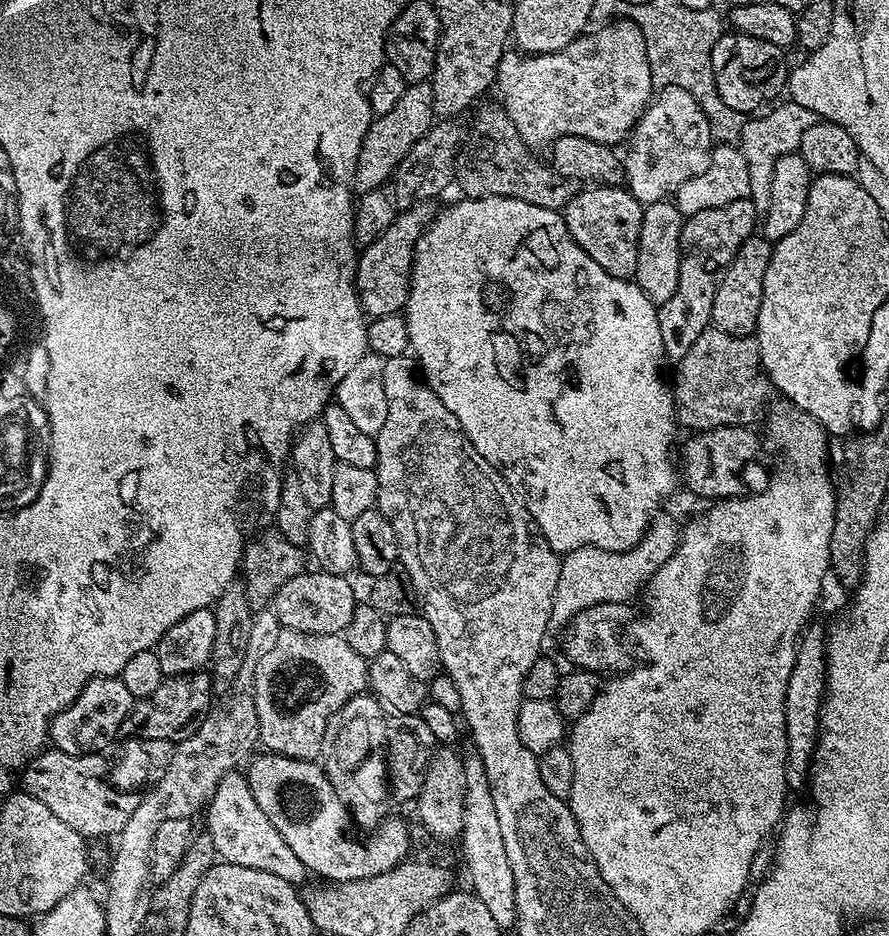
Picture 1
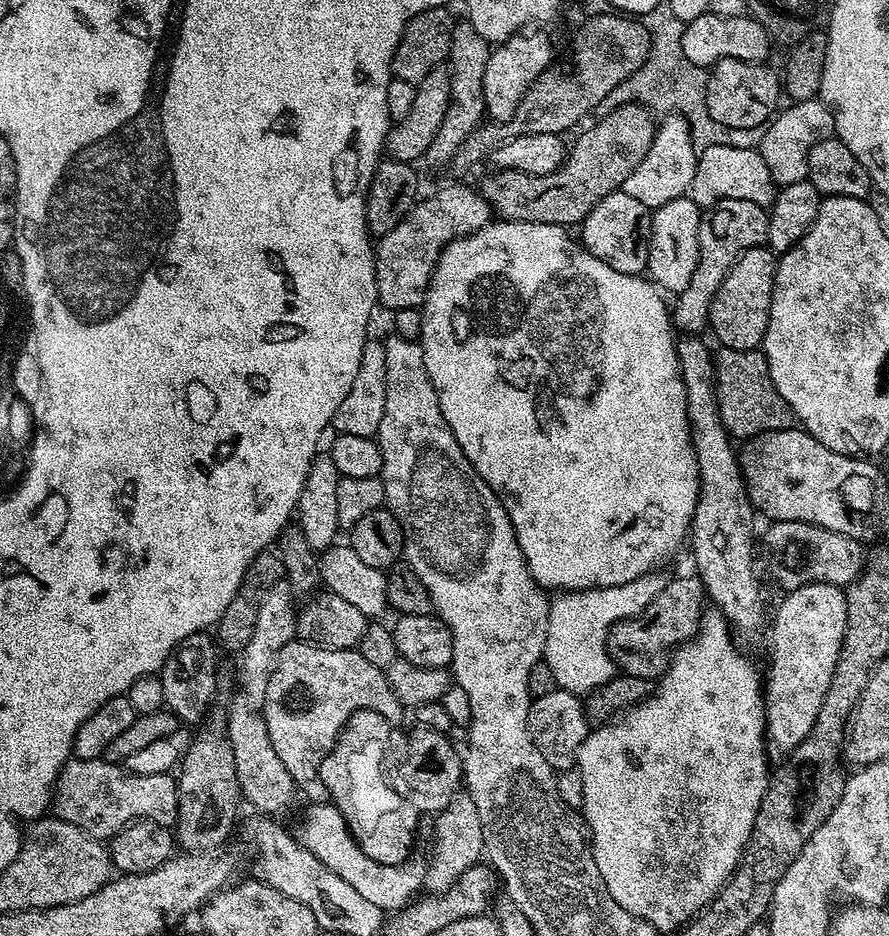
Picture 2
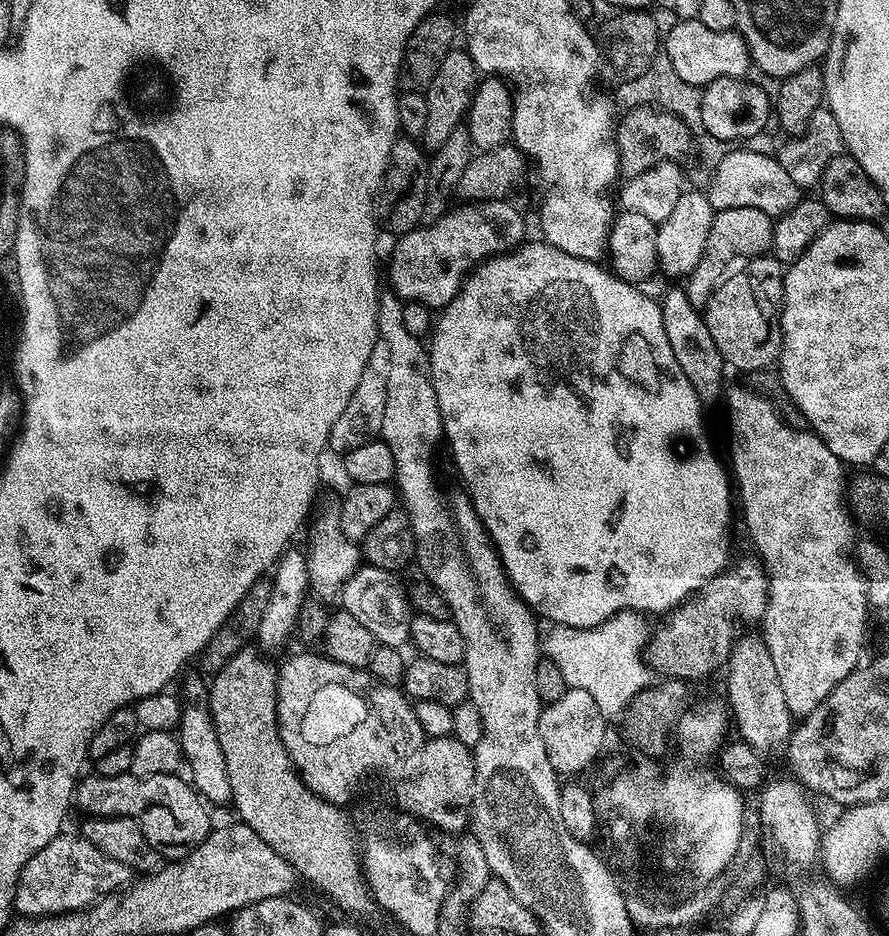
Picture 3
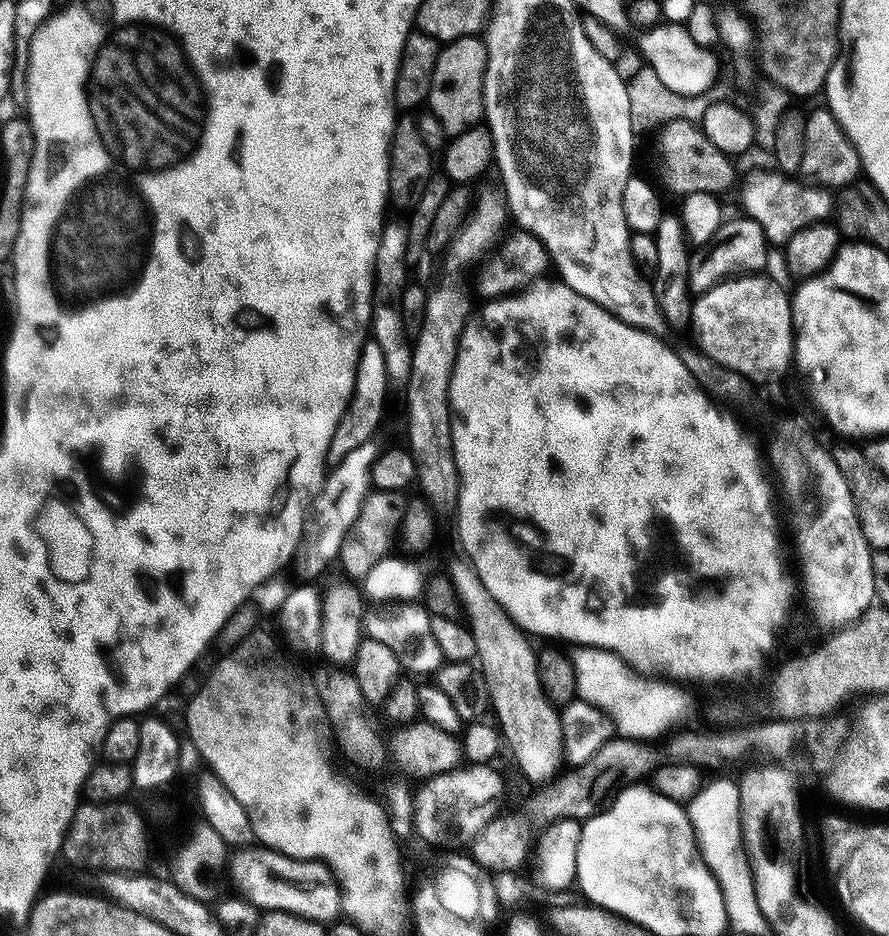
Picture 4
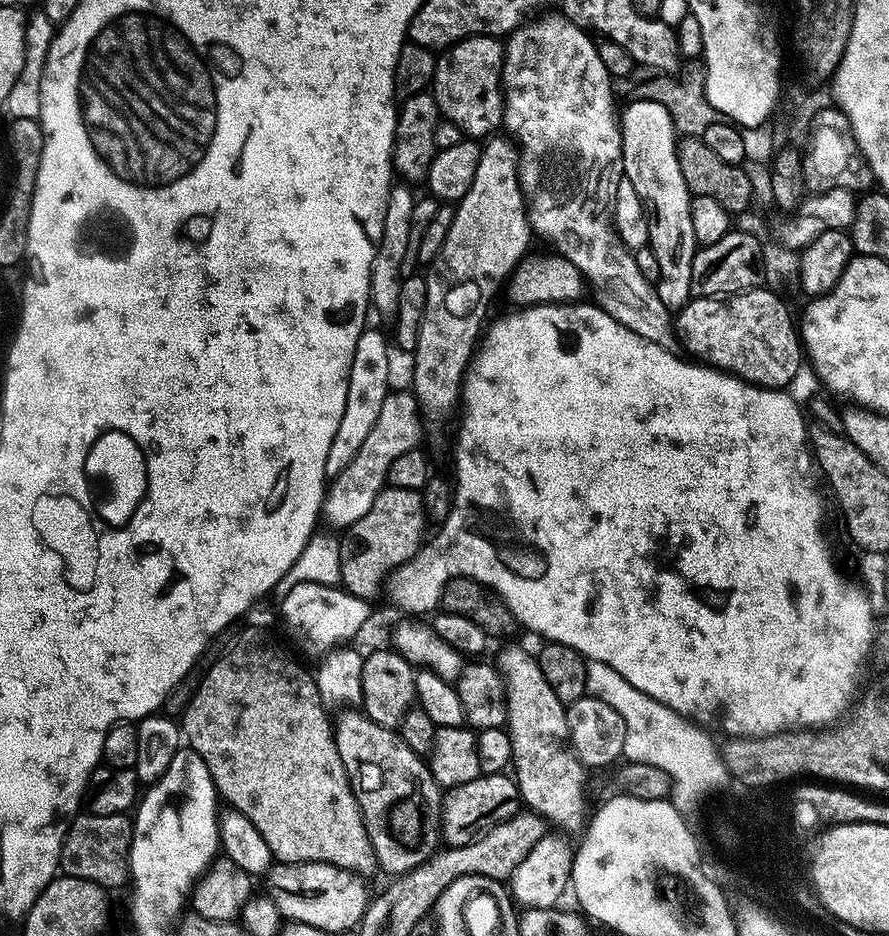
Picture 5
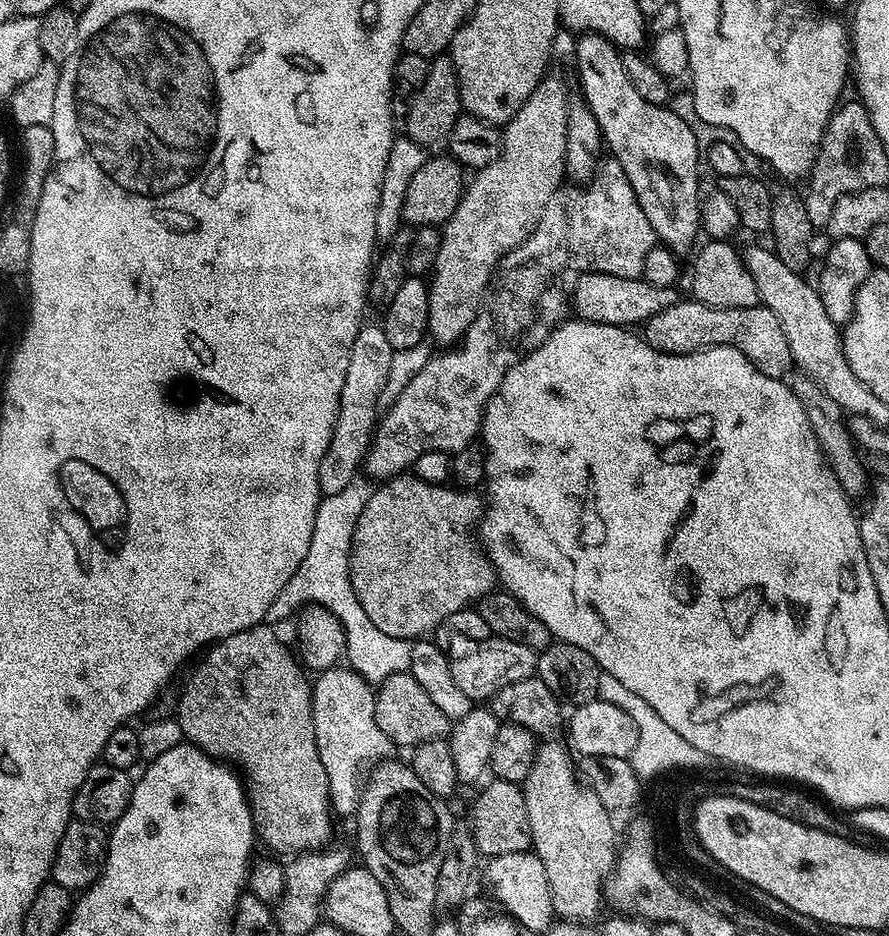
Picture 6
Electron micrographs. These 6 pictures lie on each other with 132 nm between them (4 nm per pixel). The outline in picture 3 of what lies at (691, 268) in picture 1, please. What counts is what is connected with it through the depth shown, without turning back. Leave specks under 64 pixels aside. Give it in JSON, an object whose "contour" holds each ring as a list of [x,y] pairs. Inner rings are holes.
{"contour":[[[750,206],[722,210],[713,215],[710,238],[706,238],[706,250],[702,250],[698,266],[694,266],[694,270],[686,277],[686,283],[683,285],[684,293],[688,295],[690,302],[694,302],[696,308],[703,309],[707,304],[721,280],[733,267],[732,260],[744,262],[753,256],[763,256],[771,249],[773,223],[773,217]]]}

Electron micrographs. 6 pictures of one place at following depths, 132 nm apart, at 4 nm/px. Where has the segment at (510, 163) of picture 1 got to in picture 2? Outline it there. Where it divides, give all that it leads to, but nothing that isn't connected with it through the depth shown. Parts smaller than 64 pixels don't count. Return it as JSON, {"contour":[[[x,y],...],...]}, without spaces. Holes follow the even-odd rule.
{"contour":[[[624,104],[620,108],[614,109],[612,112],[603,113],[593,128],[588,128],[584,132],[584,136],[580,136],[576,140],[576,145],[571,145],[570,151],[567,153],[564,164],[560,167],[559,172],[551,172],[546,176],[531,176],[525,172],[519,172],[513,168],[505,168],[503,170],[493,171],[493,176],[485,178],[481,184],[478,184],[478,191],[484,197],[484,201],[488,203],[488,207],[492,209],[497,217],[505,220],[521,220],[522,222],[538,222],[539,224],[559,224],[561,226],[573,226],[572,224],[579,225],[589,214],[590,210],[594,210],[594,206],[598,206],[598,202],[602,202],[602,198],[606,198],[606,194],[614,194],[615,192],[623,189],[626,178],[630,178],[630,174],[634,174],[634,170],[638,166],[638,162],[642,162],[642,158],[646,158],[646,150],[650,150],[650,142],[654,138],[658,124],[654,119],[652,121],[653,113],[645,108],[643,104]]]}

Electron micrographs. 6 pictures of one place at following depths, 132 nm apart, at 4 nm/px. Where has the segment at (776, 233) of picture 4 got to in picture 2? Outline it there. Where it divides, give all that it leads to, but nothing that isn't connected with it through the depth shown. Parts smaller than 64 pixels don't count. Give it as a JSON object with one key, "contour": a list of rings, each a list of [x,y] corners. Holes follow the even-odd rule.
{"contour":[[[721,144],[699,149],[690,195],[702,210],[714,207],[719,200],[745,200],[768,206],[775,200],[777,191],[770,166],[766,166],[757,149]]]}

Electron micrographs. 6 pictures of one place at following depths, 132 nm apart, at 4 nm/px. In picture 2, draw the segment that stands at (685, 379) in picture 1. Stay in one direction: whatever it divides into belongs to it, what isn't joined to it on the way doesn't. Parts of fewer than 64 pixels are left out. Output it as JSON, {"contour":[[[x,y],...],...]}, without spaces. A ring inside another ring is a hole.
{"contour":[[[721,347],[715,353],[716,361],[716,401],[718,414],[724,429],[733,438],[748,436],[759,438],[770,432],[786,430],[797,423],[792,407],[778,394],[778,386],[770,378],[768,359],[763,351],[743,352]]]}

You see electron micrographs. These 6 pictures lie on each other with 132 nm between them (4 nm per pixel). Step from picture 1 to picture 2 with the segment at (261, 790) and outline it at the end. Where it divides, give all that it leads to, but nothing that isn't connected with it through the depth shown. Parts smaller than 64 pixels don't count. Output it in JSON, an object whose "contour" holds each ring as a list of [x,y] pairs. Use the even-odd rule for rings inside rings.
{"contour":[[[309,803],[307,807],[300,832],[298,831],[298,839],[302,847],[310,850],[310,854],[314,854],[314,858],[322,862],[322,866],[334,870],[334,874],[338,874],[342,882],[350,882],[350,886],[354,886],[354,890],[358,890],[362,898],[374,902],[374,906],[383,908],[385,913],[398,912],[417,899],[421,891],[419,888],[423,889],[426,884],[425,861],[409,858],[403,864],[379,865],[378,862],[371,861],[356,844],[351,829],[333,803]]]}

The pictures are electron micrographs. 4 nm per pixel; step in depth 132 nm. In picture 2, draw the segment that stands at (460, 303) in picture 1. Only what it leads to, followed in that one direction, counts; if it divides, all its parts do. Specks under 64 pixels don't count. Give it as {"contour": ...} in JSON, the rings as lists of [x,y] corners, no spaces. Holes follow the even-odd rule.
{"contour":[[[497,219],[489,222],[485,228],[480,228],[477,232],[471,232],[469,236],[460,236],[457,240],[452,240],[438,258],[436,268],[432,272],[432,280],[428,283],[428,293],[424,295],[424,302],[420,317],[422,318],[422,334],[420,335],[420,345],[424,351],[424,361],[426,362],[426,374],[430,374],[430,382],[434,382],[434,390],[438,394],[438,402],[458,446],[468,463],[472,466],[472,471],[483,483],[487,484],[497,496],[500,497],[501,504],[504,505],[506,514],[514,526],[514,534],[518,546],[528,563],[530,574],[536,583],[545,590],[579,590],[582,588],[609,588],[610,586],[622,586],[642,574],[653,571],[667,556],[672,556],[676,552],[676,547],[680,543],[685,543],[692,526],[692,516],[696,513],[696,503],[700,493],[700,471],[696,455],[692,449],[692,430],[688,427],[688,411],[686,410],[686,390],[682,382],[680,373],[680,363],[676,353],[676,340],[674,325],[670,319],[670,308],[662,295],[661,289],[652,283],[651,279],[643,275],[631,276],[622,274],[614,270],[614,266],[606,266],[594,254],[590,254],[583,243],[574,241],[568,237],[569,229],[559,224],[539,224],[538,222],[522,222],[521,220]]]}

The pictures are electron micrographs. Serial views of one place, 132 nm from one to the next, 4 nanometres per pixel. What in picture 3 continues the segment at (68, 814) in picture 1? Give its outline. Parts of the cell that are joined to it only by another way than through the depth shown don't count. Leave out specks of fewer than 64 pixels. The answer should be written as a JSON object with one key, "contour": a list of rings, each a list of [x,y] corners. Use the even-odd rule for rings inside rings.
{"contour":[[[177,773],[138,776],[126,775],[97,776],[85,775],[77,783],[74,804],[89,816],[143,816],[148,810],[158,808],[168,815],[168,826],[158,827],[152,834],[155,839],[166,839],[176,846],[195,847],[204,841],[214,827],[208,811],[209,807],[191,783]]]}

